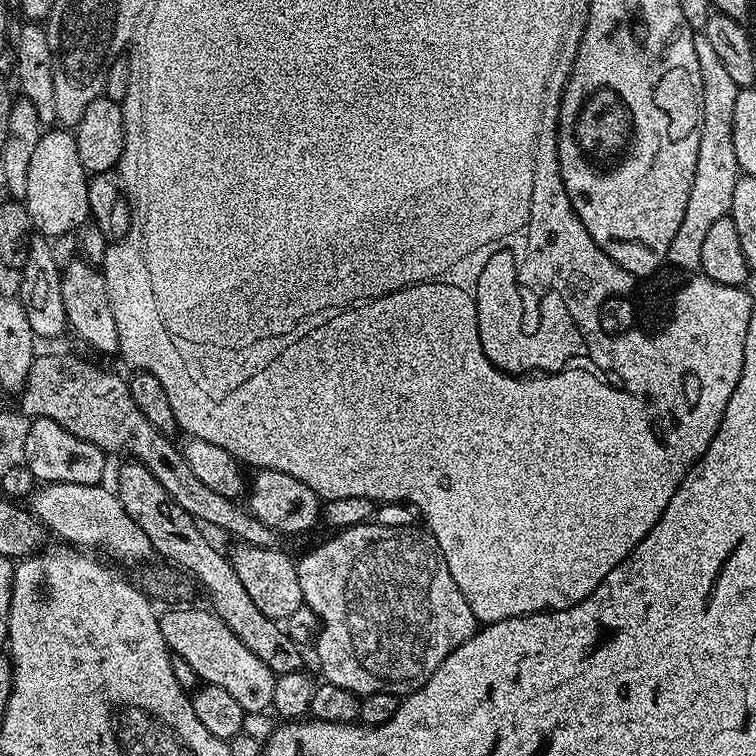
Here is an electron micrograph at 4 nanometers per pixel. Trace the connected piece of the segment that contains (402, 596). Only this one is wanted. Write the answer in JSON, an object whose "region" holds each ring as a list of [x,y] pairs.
{"region":[[[376,523],[337,531],[325,544],[299,557],[298,586],[302,586],[306,607],[320,619],[320,637],[314,651],[320,659],[321,677],[361,698],[383,692],[403,698],[409,692],[417,692],[444,659],[478,631],[478,621],[466,598],[462,598],[462,590],[450,578],[431,532],[420,526],[387,528]]]}

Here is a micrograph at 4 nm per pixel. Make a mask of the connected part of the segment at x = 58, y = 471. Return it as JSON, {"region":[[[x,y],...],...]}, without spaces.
{"region":[[[35,417],[26,437],[24,464],[44,484],[100,484],[106,454],[89,440],[70,434],[50,418]]]}

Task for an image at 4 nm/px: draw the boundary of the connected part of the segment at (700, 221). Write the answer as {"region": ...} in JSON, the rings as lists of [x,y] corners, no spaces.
{"region":[[[703,34],[694,35],[694,54],[698,54],[698,70],[702,74],[702,106],[700,107],[700,141],[698,142],[698,166],[694,166],[694,182],[690,186],[690,198],[686,198],[686,214],[670,242],[667,263],[684,272],[695,273],[702,262],[702,245],[708,231],[718,218],[728,215],[730,201],[734,199],[734,182],[742,175],[738,158],[734,154],[734,102],[742,88],[730,78],[722,66],[717,52]]]}

